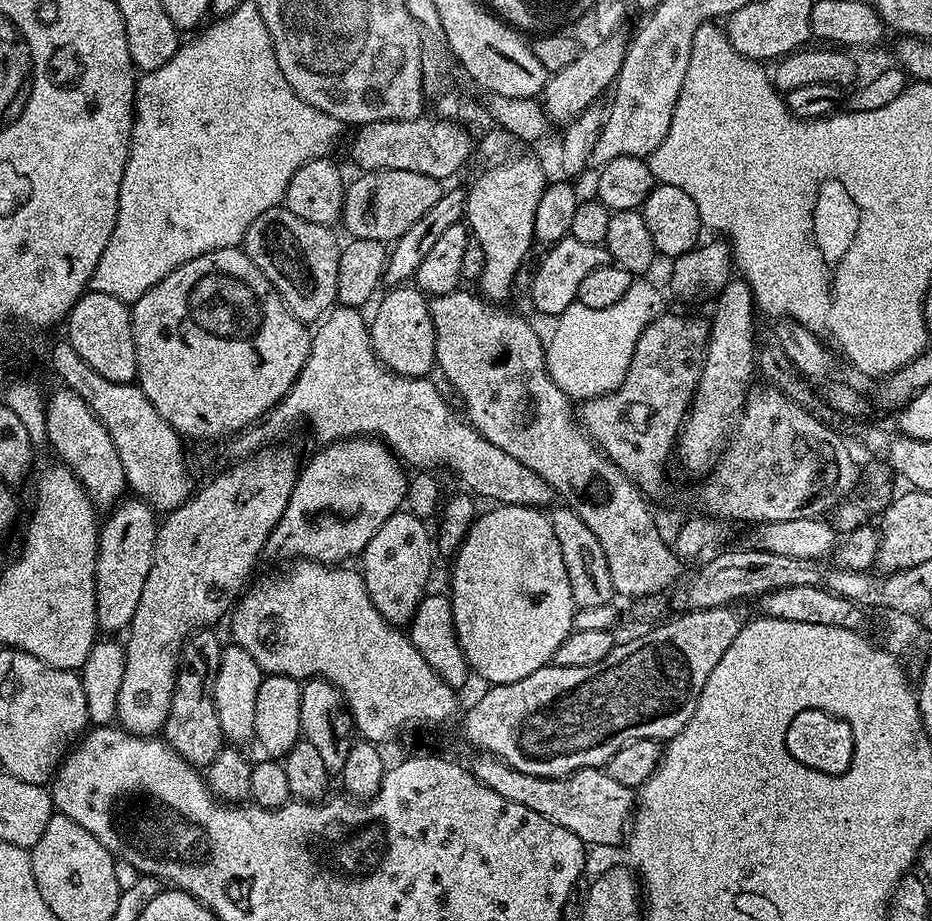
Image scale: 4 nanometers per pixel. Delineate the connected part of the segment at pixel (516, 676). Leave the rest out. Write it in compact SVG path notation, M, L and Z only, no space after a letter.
M502 504L489 507L489 509L489 512L481 511L473 520L471 526L468 527L468 533L462 542L462 546L456 551L455 557L451 561L453 564L450 599L452 601L452 621L456 631L456 640L460 643L460 649L466 658L469 669L475 675L477 672L485 680L485 685L491 686L518 682L522 678L534 674L534 670L549 667L558 646L562 646L562 642L566 642L566 638L574 630L575 624L572 623L576 620L578 609L574 602L574 594L570 594L570 578L566 574L566 562L562 558L562 546L558 542L558 534L554 534L551 519L541 509L527 508L521 504Z

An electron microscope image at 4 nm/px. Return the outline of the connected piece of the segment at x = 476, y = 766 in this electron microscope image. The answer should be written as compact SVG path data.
M480 754L477 757L477 760L470 764L470 770L485 786L494 790L494 794L502 794L502 798L518 802L518 806L526 806L534 810L534 814L542 814L542 818L550 818L550 822L570 830L570 834L577 836L585 846L616 844L620 839L620 843L625 839L626 829L634 815L634 792L633 789L622 786L622 782L614 782L614 778L610 778L607 771L599 768L583 768L571 772L569 776L535 776L514 770L497 756Z

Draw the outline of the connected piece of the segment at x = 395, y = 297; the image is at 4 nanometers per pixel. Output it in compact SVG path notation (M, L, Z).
M396 286L386 292L379 297L376 313L370 316L376 357L400 376L427 377L436 364L436 335L428 309L429 297L415 286Z

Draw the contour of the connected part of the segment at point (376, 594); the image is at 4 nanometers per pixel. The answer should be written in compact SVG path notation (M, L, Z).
M401 510L394 513L370 538L364 547L362 575L370 602L389 624L404 626L411 621L416 608L426 595L424 587L432 576L432 556L434 557L434 536L429 525L413 512Z

